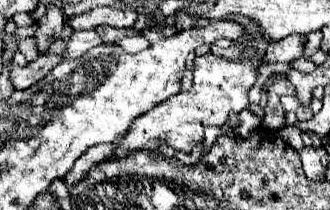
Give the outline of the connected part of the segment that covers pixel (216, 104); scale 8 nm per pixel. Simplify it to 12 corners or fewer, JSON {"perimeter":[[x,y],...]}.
{"perimeter":[[196,56],[192,90],[136,118],[114,156],[190,154],[250,106],[264,58]]}

